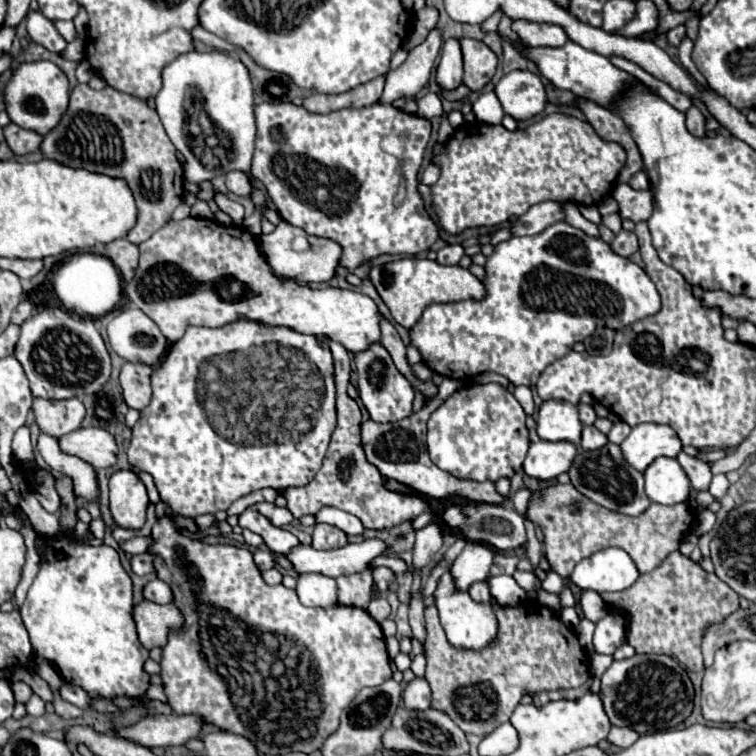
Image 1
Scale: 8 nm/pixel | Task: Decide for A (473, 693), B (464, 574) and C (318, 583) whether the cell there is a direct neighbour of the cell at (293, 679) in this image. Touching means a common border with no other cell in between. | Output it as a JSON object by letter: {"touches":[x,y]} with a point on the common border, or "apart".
{"A":"apart","B":"apart","C":{"touches":[311,606]}}

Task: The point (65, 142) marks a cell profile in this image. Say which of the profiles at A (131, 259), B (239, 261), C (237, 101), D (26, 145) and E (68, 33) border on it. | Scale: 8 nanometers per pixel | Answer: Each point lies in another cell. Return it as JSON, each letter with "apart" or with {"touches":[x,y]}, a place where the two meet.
{"A":{"touches":[131,242]},"B":{"touches":[154,232]},"C":{"touches":[165,130]},"D":{"touches":[41,142]},"E":"apart"}

